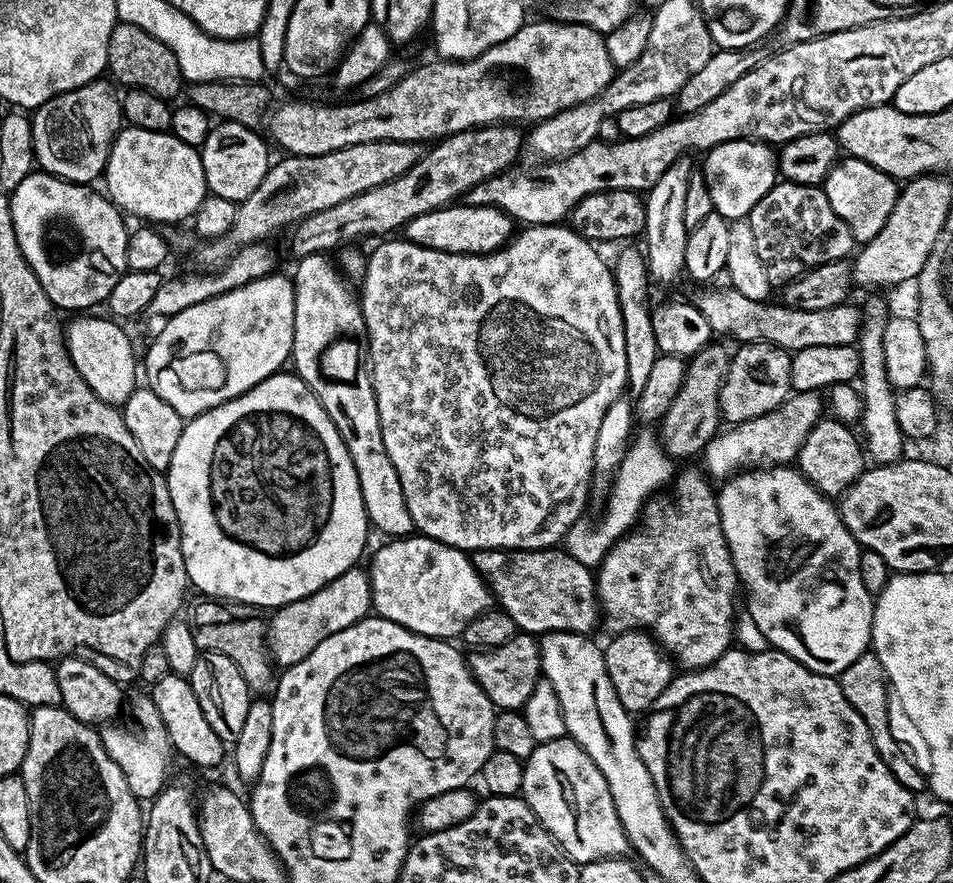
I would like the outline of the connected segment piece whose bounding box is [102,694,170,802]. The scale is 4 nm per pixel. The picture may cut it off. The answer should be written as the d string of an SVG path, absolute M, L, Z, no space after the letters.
M144 694L133 702L132 716L136 719L137 726L140 727L140 736L136 732L127 732L124 728L110 726L103 731L102 739L108 754L126 771L130 790L137 800L144 802L149 797L155 798L165 787L164 775L168 772L170 745L166 730L162 726L162 718L158 718L158 710L154 706L151 695Z

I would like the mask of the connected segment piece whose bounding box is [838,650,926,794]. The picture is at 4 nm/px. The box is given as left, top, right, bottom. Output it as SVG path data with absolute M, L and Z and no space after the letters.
M869 650L854 658L854 662L850 662L850 666L840 672L838 679L842 694L846 694L846 702L850 702L850 706L854 706L854 710L862 714L862 722L866 722L866 730L870 730L870 738L874 738L874 746L882 762L886 762L890 774L894 774L894 778L898 778L898 782L902 782L902 786L906 786L914 794L925 791L925 773L920 773L919 766L908 757L907 750L896 741L896 736L892 733L892 716L888 713L890 685L882 662L878 662L875 652Z

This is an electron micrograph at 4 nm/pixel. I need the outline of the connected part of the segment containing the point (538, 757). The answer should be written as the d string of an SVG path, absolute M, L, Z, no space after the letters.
M565 738L537 743L524 761L520 791L538 822L542 822L545 830L577 866L629 855L628 835L614 810L614 798L610 798L606 778L602 778L598 766L594 766L575 740Z

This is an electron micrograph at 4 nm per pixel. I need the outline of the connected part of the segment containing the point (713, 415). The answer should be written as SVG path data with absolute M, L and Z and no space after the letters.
M719 343L706 345L699 354L687 361L682 390L678 390L670 410L662 421L664 427L662 447L669 457L677 458L676 456L692 456L695 452L696 455L703 453L704 448L711 442L713 436L717 435L721 427L720 391L728 373L730 352Z

